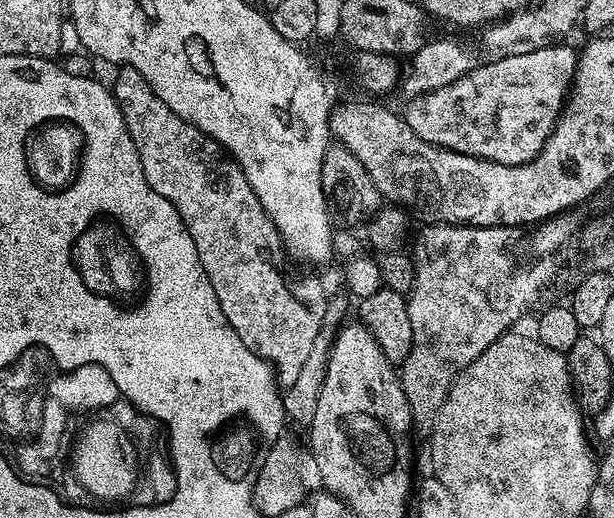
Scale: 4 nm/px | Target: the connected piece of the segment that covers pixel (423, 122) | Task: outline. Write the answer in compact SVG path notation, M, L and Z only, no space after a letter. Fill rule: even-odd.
M555 42L540 50L532 50L532 54L516 54L500 58L500 62L479 64L454 82L413 97L407 103L410 105L404 109L408 126L412 126L412 130L420 138L431 140L442 148L500 162L504 166L516 166L533 160L552 134L554 124L562 114L578 65L578 52L562 43L566 42Z

